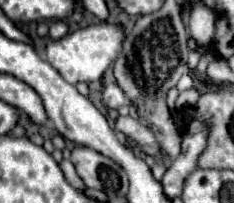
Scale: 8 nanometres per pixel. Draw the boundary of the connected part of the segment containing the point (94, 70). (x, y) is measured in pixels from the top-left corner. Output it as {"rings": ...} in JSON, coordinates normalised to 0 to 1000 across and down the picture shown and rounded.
{"rings":[[[419,113],[419,123],[385,123],[359,143],[333,143],[265,192],[222,192],[197,222],[197,300],[308,419],[359,399],[359,409],[393,409],[419,399],[436,379],[436,360],[470,330],[470,310],[496,291],[513,232],[521,232],[521,143],[513,123],[479,123],[479,113]]]}

